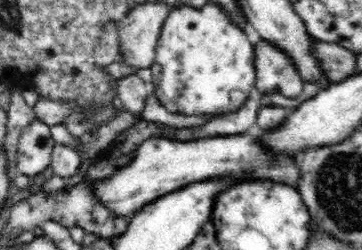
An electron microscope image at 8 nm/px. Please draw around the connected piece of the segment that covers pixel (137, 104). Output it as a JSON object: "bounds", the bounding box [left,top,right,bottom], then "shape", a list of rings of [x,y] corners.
{"bounds":[116,71,154,120],"shape":[[[134,71],[128,76],[118,78],[117,81],[116,103],[120,108],[133,113],[137,120],[141,120],[145,100],[154,92],[153,82],[145,83]]]}

